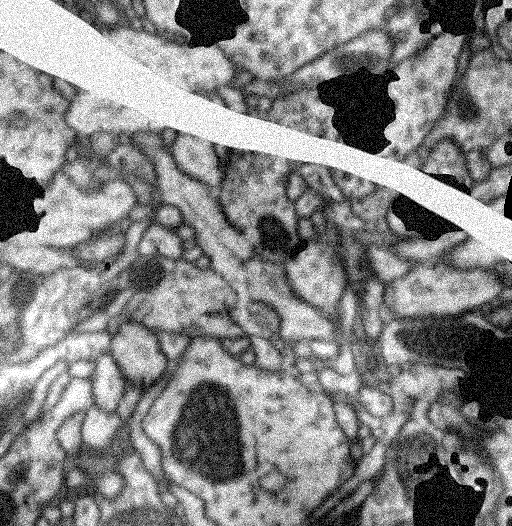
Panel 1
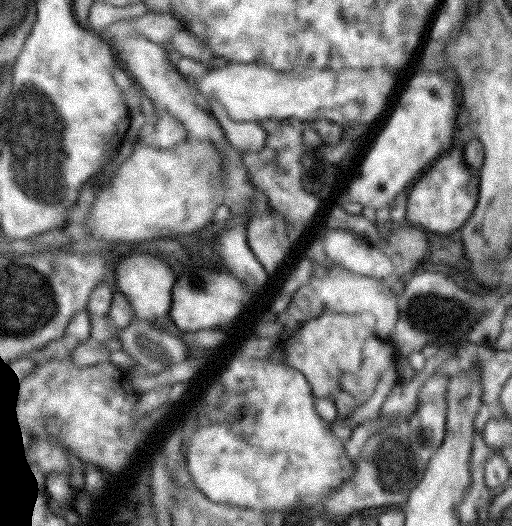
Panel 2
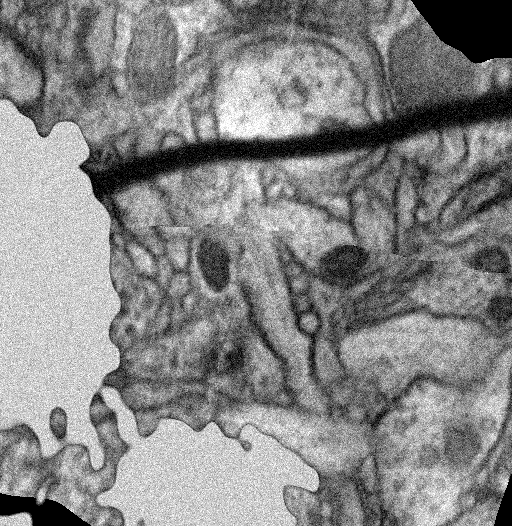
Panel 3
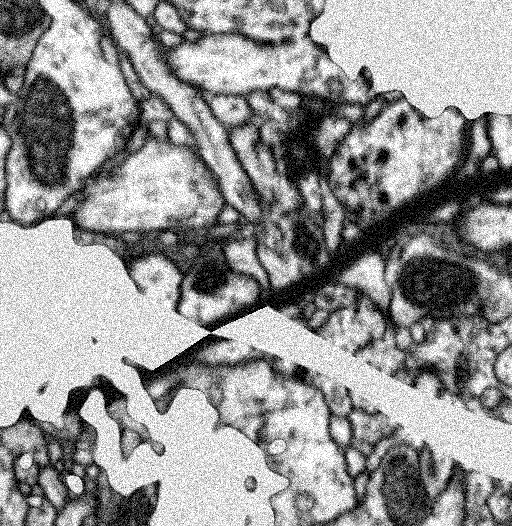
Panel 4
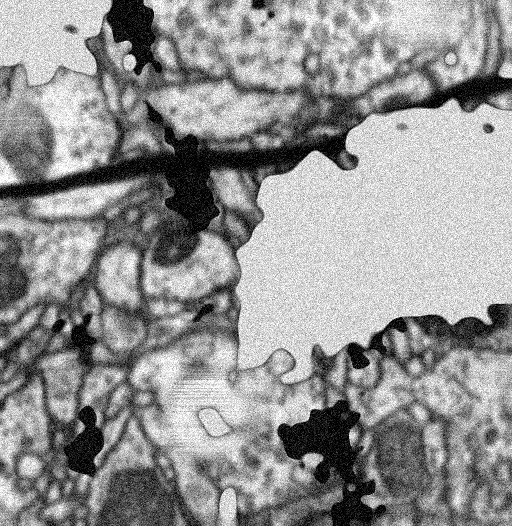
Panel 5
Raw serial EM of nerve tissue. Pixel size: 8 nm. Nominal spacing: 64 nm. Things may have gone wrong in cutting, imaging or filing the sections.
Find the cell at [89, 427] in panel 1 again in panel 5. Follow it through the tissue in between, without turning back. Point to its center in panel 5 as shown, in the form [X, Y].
[99, 383]

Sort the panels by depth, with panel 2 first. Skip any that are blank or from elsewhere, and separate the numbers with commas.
2, 4, 5, 3, 1

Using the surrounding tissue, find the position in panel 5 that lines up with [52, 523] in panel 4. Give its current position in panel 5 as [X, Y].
[51, 514]

